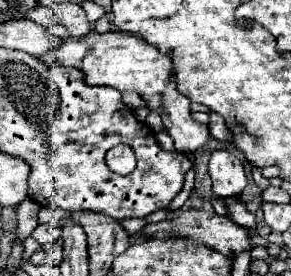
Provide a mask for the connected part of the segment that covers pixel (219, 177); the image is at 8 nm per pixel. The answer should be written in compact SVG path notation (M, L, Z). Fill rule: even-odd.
M219 148L211 152L209 174L213 180L213 192L219 198L237 196L247 186L247 176L243 164L227 150Z

